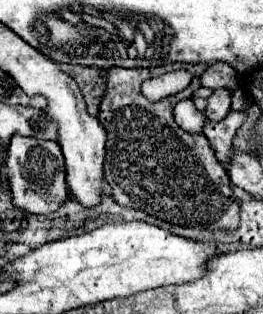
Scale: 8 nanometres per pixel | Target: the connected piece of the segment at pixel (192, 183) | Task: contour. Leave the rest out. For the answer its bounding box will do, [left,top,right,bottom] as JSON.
[98,64,238,230]

